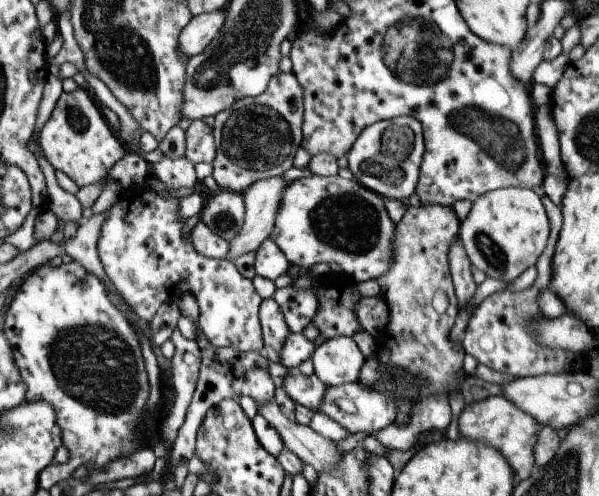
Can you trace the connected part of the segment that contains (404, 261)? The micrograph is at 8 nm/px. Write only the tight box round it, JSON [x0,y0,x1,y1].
[358,203,465,426]

